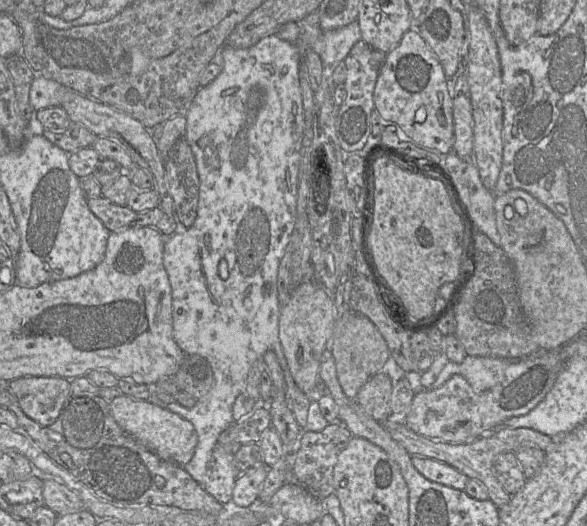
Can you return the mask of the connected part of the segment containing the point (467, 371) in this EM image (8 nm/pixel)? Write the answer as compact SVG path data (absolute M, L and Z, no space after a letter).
M467 355L461 363L446 361L436 380L427 389L437 389L451 376L462 375L475 391L485 391L498 384L513 360Z

